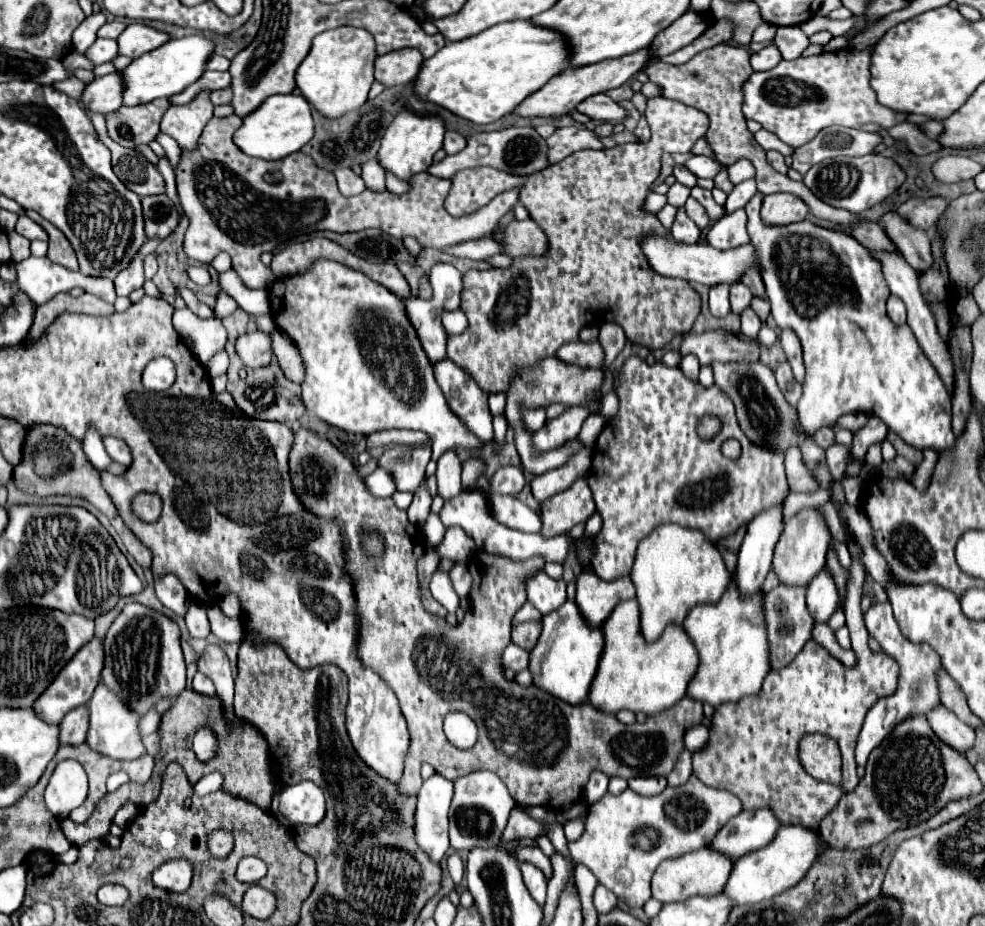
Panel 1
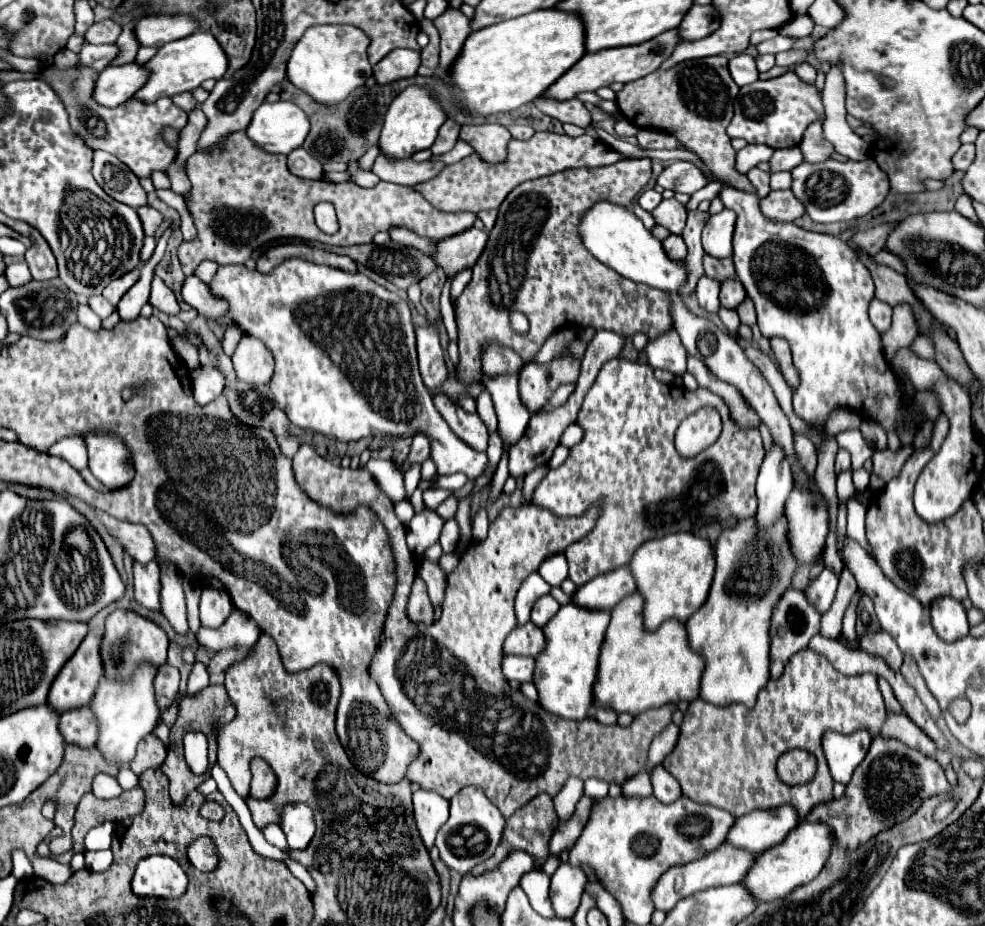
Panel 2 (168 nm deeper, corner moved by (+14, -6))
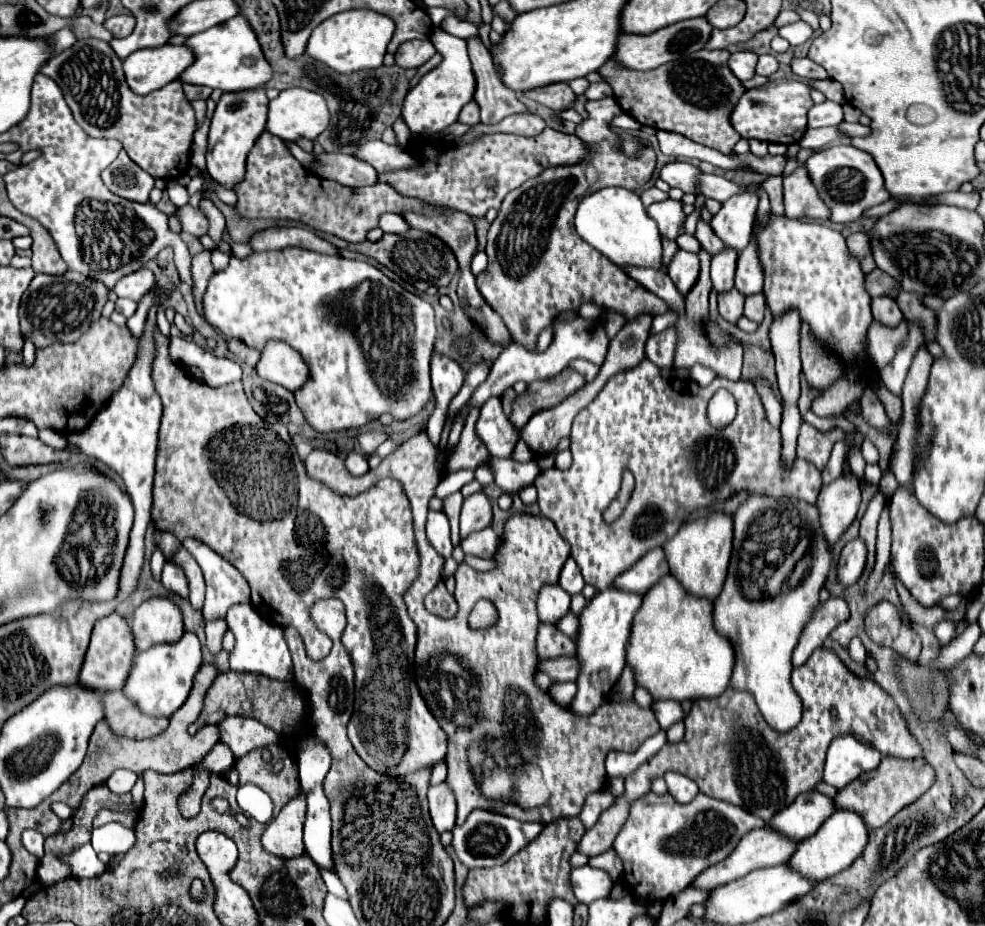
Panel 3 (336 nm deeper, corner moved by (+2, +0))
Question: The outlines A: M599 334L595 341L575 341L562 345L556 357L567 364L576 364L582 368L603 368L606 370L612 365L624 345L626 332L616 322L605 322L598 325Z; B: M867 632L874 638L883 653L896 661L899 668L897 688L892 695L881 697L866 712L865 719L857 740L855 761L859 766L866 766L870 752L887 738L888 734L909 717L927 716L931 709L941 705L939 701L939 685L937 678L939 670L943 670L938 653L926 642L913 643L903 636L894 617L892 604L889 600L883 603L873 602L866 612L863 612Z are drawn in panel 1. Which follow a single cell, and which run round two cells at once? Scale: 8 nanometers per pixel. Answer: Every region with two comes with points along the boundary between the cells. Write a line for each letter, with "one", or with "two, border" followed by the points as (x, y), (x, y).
A: two, border (597, 339), (604, 353), (603, 367)
B: one

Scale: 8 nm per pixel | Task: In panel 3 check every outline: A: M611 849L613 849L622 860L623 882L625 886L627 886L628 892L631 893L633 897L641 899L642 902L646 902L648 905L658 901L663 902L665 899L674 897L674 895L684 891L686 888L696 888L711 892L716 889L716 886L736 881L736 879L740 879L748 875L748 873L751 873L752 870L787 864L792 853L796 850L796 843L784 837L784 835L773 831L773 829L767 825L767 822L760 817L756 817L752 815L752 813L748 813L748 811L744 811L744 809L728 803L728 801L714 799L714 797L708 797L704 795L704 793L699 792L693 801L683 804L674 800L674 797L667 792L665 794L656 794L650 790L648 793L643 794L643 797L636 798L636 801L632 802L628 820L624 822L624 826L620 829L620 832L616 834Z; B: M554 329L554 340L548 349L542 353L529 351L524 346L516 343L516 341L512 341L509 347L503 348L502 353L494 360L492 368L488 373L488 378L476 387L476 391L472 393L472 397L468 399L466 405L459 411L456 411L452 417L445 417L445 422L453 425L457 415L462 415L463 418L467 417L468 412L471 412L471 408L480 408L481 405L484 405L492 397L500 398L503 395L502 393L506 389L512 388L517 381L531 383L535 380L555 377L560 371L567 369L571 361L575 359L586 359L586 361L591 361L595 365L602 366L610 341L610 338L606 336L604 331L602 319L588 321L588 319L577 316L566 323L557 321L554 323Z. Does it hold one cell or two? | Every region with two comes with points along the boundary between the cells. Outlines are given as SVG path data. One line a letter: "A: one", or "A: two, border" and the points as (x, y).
A: two, border (766, 825), (746, 832), (723, 859), (706, 867), (691, 882), (689, 887)
B: one

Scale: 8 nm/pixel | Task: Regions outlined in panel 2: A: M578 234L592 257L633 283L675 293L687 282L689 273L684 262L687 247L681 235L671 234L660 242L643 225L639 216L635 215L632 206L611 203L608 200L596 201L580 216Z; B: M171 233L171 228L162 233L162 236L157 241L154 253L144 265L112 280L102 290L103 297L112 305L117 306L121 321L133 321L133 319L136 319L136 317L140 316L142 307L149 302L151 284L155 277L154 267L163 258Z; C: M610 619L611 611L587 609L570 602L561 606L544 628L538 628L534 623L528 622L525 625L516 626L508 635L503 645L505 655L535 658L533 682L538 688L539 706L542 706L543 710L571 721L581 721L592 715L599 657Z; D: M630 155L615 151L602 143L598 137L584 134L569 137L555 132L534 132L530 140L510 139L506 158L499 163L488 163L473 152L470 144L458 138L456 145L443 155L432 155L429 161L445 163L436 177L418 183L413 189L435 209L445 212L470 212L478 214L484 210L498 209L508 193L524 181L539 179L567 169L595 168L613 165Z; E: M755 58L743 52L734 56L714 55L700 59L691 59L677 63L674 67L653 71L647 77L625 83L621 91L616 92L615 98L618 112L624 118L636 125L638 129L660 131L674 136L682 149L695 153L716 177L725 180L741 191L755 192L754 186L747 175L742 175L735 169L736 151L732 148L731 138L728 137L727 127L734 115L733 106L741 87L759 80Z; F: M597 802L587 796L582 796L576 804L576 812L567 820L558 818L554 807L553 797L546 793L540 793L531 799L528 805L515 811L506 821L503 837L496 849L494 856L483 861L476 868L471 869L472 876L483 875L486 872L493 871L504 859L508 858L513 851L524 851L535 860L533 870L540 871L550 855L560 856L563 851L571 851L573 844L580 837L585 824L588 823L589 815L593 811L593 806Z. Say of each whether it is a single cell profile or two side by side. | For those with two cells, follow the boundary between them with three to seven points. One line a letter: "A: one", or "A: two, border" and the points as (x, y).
A: two, border (661, 242), (661, 247), (670, 259), (683, 261)
B: two, border (139, 268), (140, 274), (137, 280), (119, 299), (117, 305)
C: two, border (543, 628), (544, 648), (535, 658)
D: two, border (473, 152), (456, 162), (445, 165)
E: two, border (728, 57), (727, 68), (729, 74), (731, 79), (740, 87)
F: two, border (560, 819), (549, 839), (548, 849), (551, 854)

